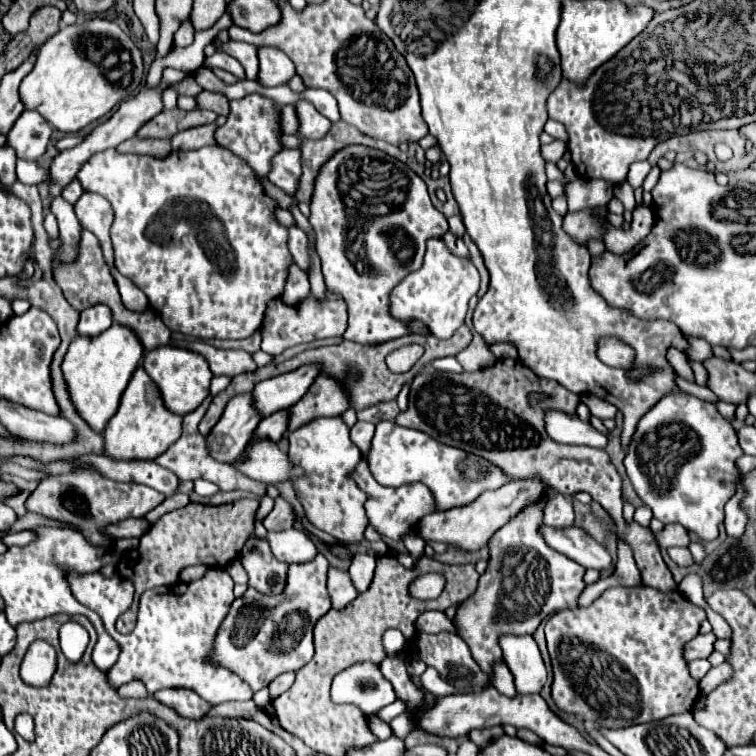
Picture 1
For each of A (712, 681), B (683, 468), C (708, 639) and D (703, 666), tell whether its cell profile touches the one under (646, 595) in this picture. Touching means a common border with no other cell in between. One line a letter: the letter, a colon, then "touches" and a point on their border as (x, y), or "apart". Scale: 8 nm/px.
A: touches (699, 687)
B: apart
C: touches (685, 647)
D: touches (690, 672)

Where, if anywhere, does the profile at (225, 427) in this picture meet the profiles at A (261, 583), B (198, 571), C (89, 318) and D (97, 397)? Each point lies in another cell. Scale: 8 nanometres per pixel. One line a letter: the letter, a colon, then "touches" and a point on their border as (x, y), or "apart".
A: apart
B: apart
C: apart
D: apart

